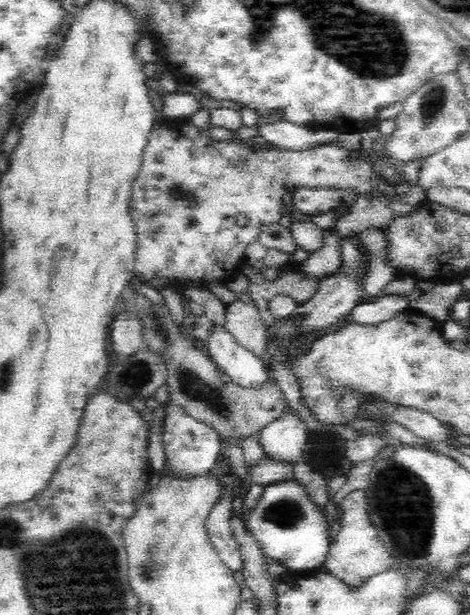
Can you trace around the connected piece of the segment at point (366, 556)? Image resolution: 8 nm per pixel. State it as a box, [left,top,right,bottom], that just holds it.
[325,490,395,588]

